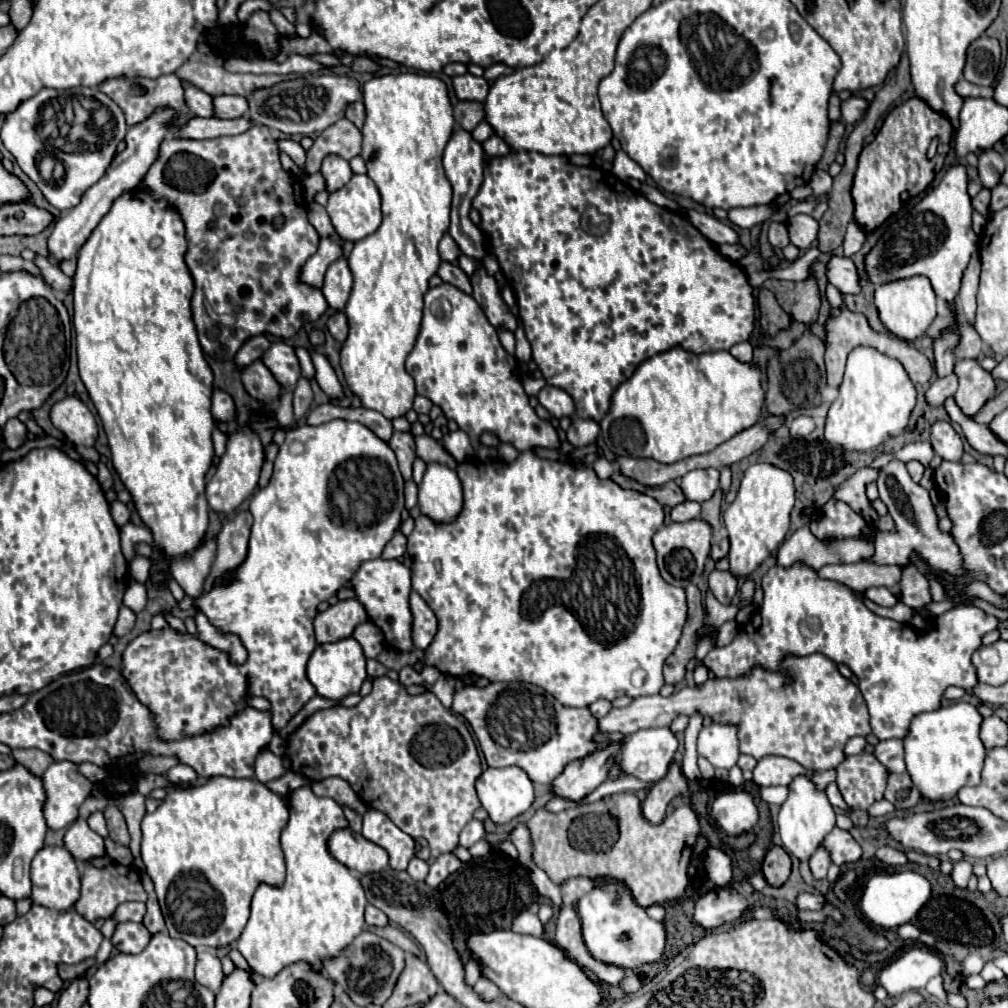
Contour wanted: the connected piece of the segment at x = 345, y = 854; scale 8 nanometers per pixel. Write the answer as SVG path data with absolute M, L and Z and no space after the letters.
M351 828L333 832L333 836L329 838L329 852L349 870L359 874L381 872L389 866L389 854Z

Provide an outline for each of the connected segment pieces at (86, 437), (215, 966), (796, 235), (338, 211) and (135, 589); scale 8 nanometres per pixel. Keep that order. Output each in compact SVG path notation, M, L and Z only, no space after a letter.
M65 396L51 406L49 418L57 430L73 444L93 446L97 440L97 422L89 408L77 396Z
M207 952L197 956L197 966L195 966L195 980L203 986L207 986L209 990L217 992L221 982L223 982L223 970L221 970L221 962L217 956L211 956Z
M797 214L797 216L787 220L787 230L789 230L789 236L791 236L791 244L795 244L799 250L807 250L817 240L819 224L813 216Z
M353 174L353 178L339 188L337 192L329 194L327 212L331 216L331 222L341 236L341 240L361 240L369 234L373 234L381 224L381 196L375 186L375 182L367 174Z
M131 582L127 592L125 592L125 598L123 598L123 604L129 606L133 612L139 612L145 608L145 602L147 602L147 590L145 590L145 584L139 584L139 582Z

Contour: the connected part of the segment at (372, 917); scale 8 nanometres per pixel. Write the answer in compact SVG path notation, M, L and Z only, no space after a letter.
M369 904L367 910L365 910L365 922L371 924L371 926L387 926L389 918L379 908L375 908L375 906Z

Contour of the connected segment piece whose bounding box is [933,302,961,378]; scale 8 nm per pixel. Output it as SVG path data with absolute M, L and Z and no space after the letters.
M947 304L947 308L953 312L955 316L955 324L941 330L941 334L935 338L933 342L933 350L935 350L935 372L937 376L947 376L953 372L955 368L955 352L953 348L957 348L957 324L959 322L959 310L957 310L957 304Z

